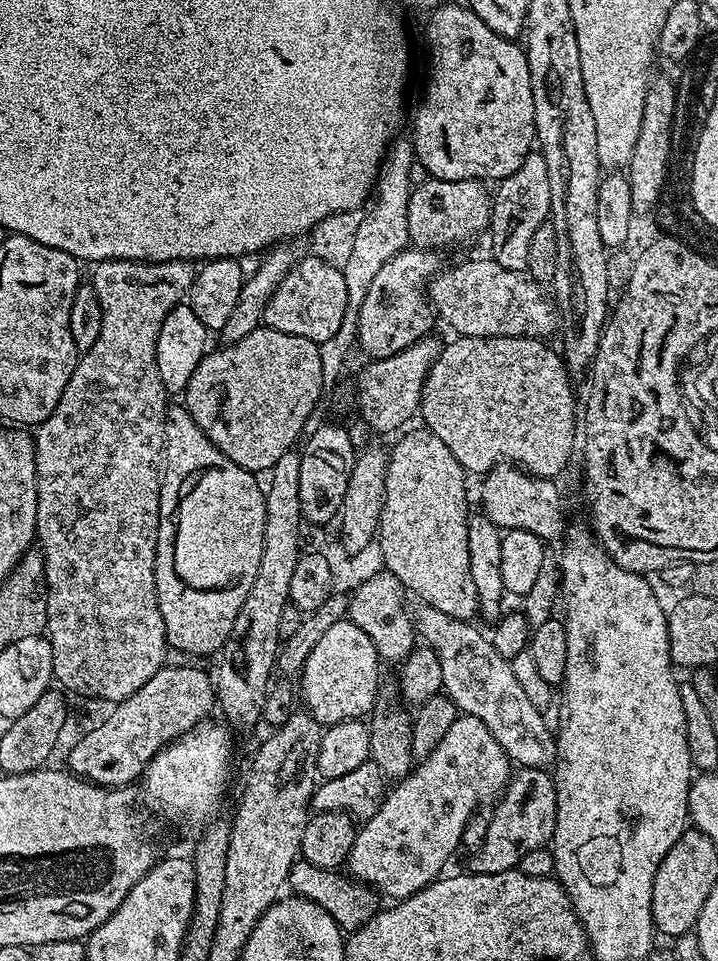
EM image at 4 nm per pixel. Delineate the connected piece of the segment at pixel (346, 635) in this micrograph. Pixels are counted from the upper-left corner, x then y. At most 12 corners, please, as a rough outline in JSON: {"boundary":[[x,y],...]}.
{"boundary":[[347,618],[298,676],[321,726],[367,717],[382,661]]}

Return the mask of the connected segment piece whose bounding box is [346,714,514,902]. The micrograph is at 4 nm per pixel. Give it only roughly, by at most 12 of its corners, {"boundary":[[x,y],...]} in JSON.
{"boundary":[[478,718],[363,821],[347,871],[399,902],[445,871],[514,768]]}

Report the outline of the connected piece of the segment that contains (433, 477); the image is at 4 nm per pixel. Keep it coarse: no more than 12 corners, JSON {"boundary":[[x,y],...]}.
{"boundary":[[433,432],[388,452],[378,548],[416,600],[480,611],[468,484]]}

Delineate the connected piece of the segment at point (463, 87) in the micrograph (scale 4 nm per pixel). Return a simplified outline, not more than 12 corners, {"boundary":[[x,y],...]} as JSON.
{"boundary":[[431,13],[410,132],[433,180],[502,181],[537,143],[528,53]]}

